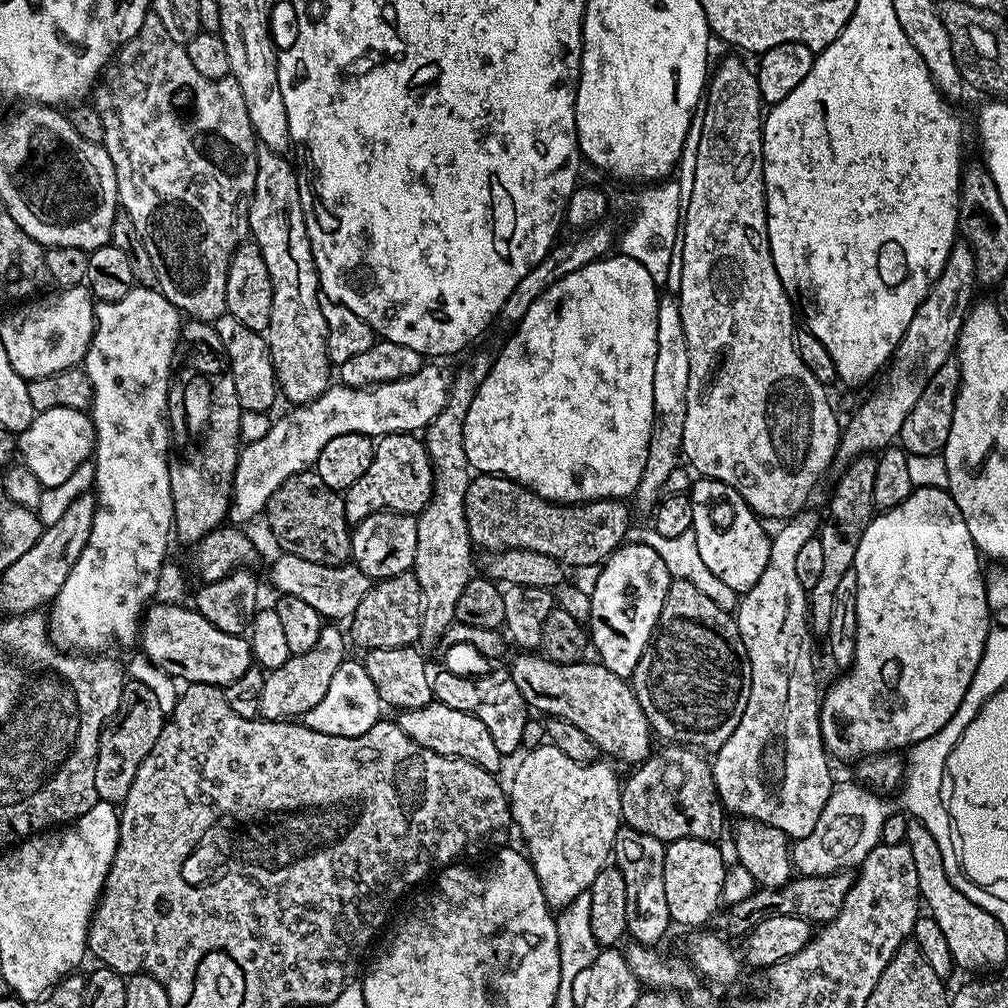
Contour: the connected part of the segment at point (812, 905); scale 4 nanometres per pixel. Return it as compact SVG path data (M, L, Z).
M851 871L831 872L821 876L801 876L788 881L782 888L757 887L756 892L740 900L732 908L732 928L739 934L747 933L753 924L766 916L793 916L802 918L813 926L823 926L838 918L838 910L842 910L842 902L846 902L846 894L850 894L852 881Z

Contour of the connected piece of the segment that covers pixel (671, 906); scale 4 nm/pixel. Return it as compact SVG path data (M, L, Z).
M698 838L673 840L664 850L664 877L666 878L666 906L670 910L672 924L685 924L691 930L699 929L720 908L720 899L724 896L724 879L728 872L724 869L724 856L720 853L719 843Z

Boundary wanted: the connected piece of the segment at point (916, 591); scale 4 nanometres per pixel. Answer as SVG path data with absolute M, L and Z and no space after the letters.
M917 488L898 506L873 515L866 526L866 534L862 534L862 542L858 542L858 554L852 563L852 571L858 578L858 602L856 603L856 645L854 646L854 662L852 667L843 673L844 676L829 692L823 693L820 701L820 729L824 735L824 746L833 757L840 760L859 761L881 753L895 753L907 750L912 745L938 734L950 718L954 718L954 710L962 706L962 698L970 686L970 678L974 678L974 670L978 670L978 662L982 658L982 650L986 646L986 638L990 631L990 617L986 590L984 589L984 572L980 568L981 553L976 551L974 538L970 538L970 530L966 526L966 518L962 518L962 510L954 502L951 494L942 488Z

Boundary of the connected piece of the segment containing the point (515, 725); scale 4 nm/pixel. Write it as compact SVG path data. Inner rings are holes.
M507 671L492 672L489 676L478 677L477 680L459 676L456 672L435 673L432 676L432 695L435 703L469 712L474 714L474 718L478 718L478 722L483 722L486 730L490 730L490 738L494 738L494 746L498 746L501 757L508 758L511 752L521 751L522 732L530 717L530 709L522 698L522 690L514 686L512 677Z

